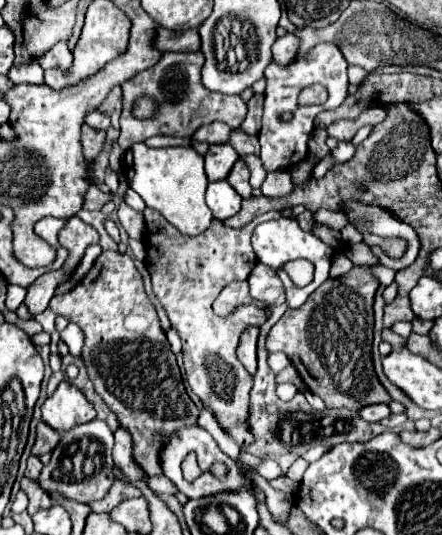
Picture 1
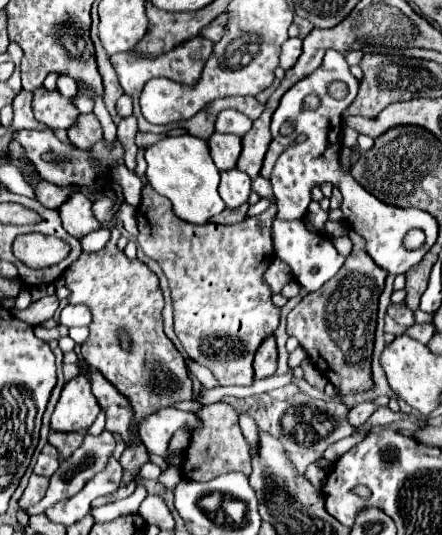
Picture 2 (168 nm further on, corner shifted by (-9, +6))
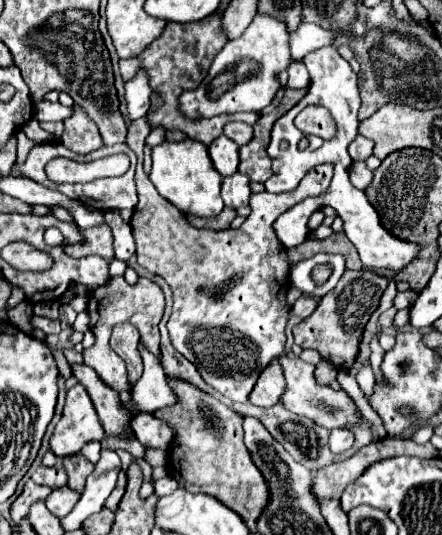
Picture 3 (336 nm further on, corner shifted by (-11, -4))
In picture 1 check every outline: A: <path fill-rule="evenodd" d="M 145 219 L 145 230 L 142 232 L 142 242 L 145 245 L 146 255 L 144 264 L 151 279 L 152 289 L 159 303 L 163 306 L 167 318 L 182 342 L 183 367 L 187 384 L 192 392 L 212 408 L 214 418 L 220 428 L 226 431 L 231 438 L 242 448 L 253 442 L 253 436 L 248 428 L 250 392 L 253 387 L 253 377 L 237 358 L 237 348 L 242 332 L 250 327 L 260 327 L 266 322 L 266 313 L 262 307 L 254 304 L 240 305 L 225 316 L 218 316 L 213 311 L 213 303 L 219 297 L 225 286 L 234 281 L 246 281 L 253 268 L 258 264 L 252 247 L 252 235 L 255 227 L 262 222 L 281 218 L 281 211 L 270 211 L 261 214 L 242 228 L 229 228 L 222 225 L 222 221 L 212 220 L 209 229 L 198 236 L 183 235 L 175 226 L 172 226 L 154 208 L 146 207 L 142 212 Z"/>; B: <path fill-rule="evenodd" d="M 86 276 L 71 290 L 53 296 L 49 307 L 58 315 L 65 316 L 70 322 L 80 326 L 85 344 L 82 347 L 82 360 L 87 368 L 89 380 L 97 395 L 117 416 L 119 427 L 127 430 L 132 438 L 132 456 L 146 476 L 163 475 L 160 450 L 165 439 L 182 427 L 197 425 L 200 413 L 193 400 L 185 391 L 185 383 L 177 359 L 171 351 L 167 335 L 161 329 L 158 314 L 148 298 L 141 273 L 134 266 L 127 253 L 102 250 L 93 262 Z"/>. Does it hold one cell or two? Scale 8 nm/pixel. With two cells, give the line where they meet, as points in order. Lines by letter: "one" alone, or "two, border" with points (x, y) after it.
A: one
B: one

